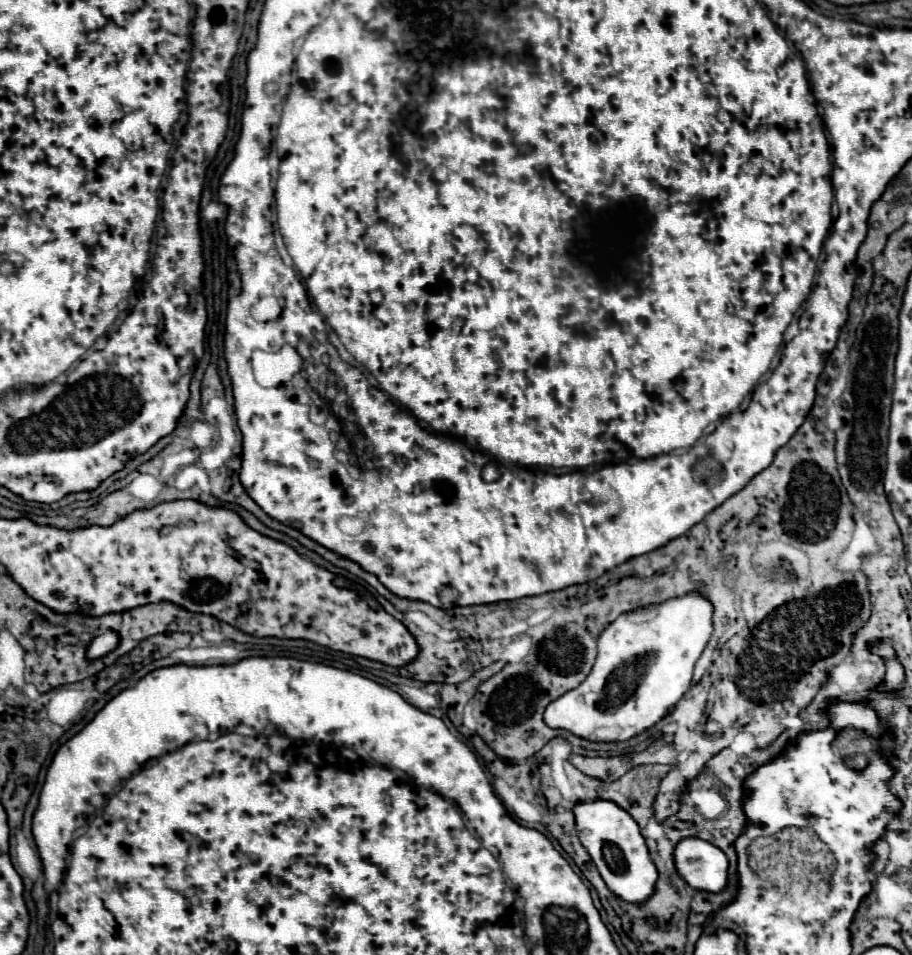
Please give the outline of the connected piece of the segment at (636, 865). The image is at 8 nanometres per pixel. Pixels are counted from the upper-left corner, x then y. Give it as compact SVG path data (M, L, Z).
M602 798L592 802L578 802L574 806L574 816L578 838L590 854L592 862L596 864L606 886L626 902L644 902L654 892L658 872L654 862L650 860L646 842L640 834L636 820L616 802Z

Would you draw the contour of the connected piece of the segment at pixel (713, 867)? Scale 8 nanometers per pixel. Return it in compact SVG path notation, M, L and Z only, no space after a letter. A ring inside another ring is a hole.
M684 838L674 848L678 874L694 890L718 892L726 886L728 858L722 850L700 838Z

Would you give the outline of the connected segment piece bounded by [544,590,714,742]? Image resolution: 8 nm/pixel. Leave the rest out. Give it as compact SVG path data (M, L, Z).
M700 590L620 614L600 634L598 658L588 678L546 708L546 724L594 742L628 740L648 730L688 690L694 664L714 632L712 616L714 606Z

